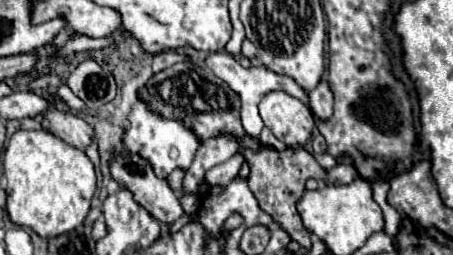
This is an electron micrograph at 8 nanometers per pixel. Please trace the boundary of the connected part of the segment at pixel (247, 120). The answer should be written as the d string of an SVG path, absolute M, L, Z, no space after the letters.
M213 53L213 55L209 55L209 57L207 57L207 69L211 69L211 73L215 73L219 79L223 79L223 81L241 97L241 121L243 121L245 133L251 135L251 137L259 137L259 135L261 135L261 129L265 127L265 125L263 125L263 119L261 119L261 115L259 115L259 109L257 109L257 105L259 105L259 101L261 101L261 97L263 97L265 93L281 89L281 91L287 91L289 95L297 97L297 99L299 99L301 103L305 103L305 105L307 105L307 101L309 101L307 93L303 91L301 85L295 83L295 79L291 79L291 77L287 77L287 75L271 73L271 71L265 69L263 65L251 65L249 69L245 69L245 67L241 67L241 63L239 63L235 57L231 57L229 53Z

